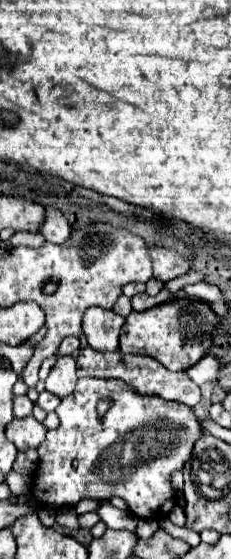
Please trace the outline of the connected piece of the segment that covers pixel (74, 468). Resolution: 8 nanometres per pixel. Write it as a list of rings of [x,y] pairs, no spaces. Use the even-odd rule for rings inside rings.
[[[78,379],[74,393],[64,397],[60,407],[56,407],[56,415],[60,417],[60,427],[48,431],[38,449],[40,463],[32,477],[30,491],[32,497],[36,497],[44,507],[76,505],[86,497],[110,499],[118,495],[126,501],[134,515],[148,521],[160,521],[174,509],[176,501],[170,475],[184,467],[188,455],[192,455],[196,439],[200,439],[200,433],[204,433],[192,407],[184,407],[184,403],[168,403],[158,395],[136,395],[136,391],[128,389],[128,385],[120,383],[118,379]],[[100,399],[112,399],[110,409],[102,417],[96,409]]]

